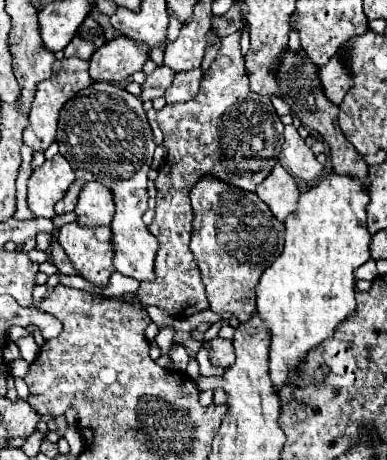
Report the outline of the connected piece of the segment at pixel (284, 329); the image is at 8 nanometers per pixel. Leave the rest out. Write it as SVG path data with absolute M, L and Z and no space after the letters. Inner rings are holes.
M327 173L313 187L305 189L299 197L299 205L285 219L285 247L277 261L269 265L257 285L257 311L271 329L269 371L271 379L281 389L287 383L287 375L297 371L307 351L335 333L335 327L355 313L355 277L353 271L369 259L371 235L365 227L365 207L369 203L369 189L361 179L351 175Z

